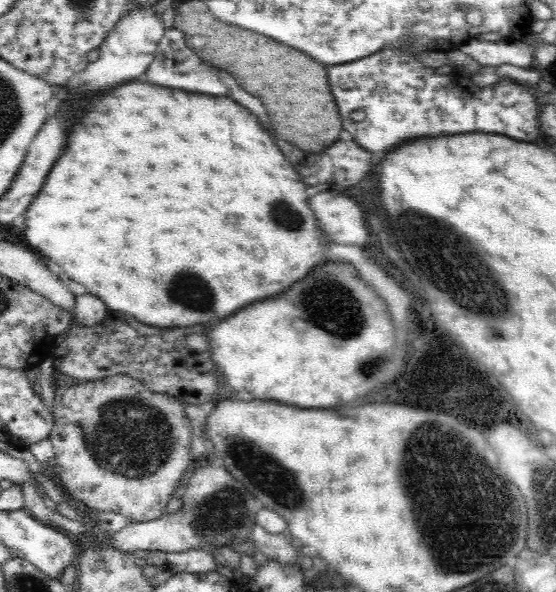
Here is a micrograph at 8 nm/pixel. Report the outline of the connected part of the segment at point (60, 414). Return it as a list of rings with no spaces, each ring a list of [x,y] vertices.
[[[123,374],[75,384],[60,384],[52,378],[52,391],[53,424],[49,439],[60,467],[60,479],[71,499],[84,501],[92,515],[110,511],[138,523],[164,514],[162,508],[172,499],[182,473],[194,466],[190,457],[192,424],[184,406],[168,394],[154,393],[141,381]]]

